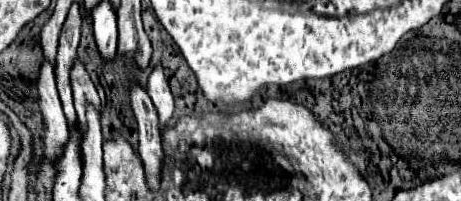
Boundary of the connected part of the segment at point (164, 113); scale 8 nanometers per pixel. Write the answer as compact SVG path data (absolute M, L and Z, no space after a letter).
M156 65L150 79L148 79L148 87L146 87L154 107L156 107L156 113L158 113L158 119L160 119L160 131L164 133L164 129L168 127L168 121L172 119L172 113L174 113L174 97L170 93L170 87L168 87L168 81L162 73L162 65Z

